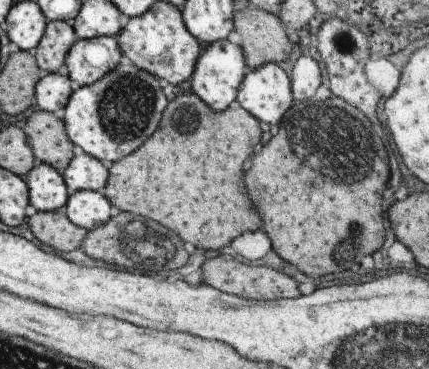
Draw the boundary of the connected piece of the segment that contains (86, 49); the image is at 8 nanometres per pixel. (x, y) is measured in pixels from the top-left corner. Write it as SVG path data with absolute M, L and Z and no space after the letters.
M116 38L79 39L70 47L63 71L75 86L91 85L114 70L122 57Z

